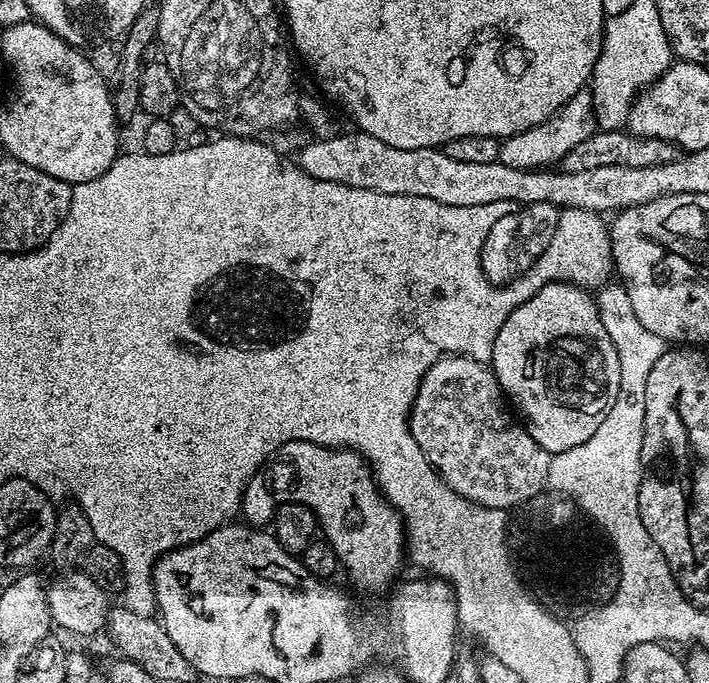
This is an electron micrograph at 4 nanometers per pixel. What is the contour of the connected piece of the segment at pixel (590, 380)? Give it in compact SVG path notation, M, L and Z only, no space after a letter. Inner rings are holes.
M547 284L515 308L494 338L490 367L534 442L549 454L591 438L620 389L618 350L602 326L593 293L578 284Z

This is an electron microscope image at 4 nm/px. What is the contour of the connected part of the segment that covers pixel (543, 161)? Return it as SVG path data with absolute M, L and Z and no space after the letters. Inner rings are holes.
M585 90L574 94L570 102L566 102L546 122L538 122L538 126L530 126L518 134L507 137L500 146L500 163L514 168L540 170L545 166L556 166L563 161L567 152L574 150L578 142L590 138L597 132L594 102L591 91Z

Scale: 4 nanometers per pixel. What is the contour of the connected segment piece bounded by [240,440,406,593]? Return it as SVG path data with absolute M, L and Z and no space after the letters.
M309 440L286 442L250 478L240 500L240 512L249 525L264 526L282 504L301 504L315 514L323 539L334 550L341 569L348 571L354 587L387 593L397 583L396 575L404 560L406 564L406 525L380 491L360 453L351 448L327 448Z

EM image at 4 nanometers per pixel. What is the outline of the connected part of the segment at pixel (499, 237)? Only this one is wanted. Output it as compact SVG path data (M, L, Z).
M548 202L523 205L521 210L515 212L503 215L494 222L480 252L483 272L488 280L497 286L512 283L532 268L534 262L542 256L553 241L554 230L557 229L561 213L556 204Z

